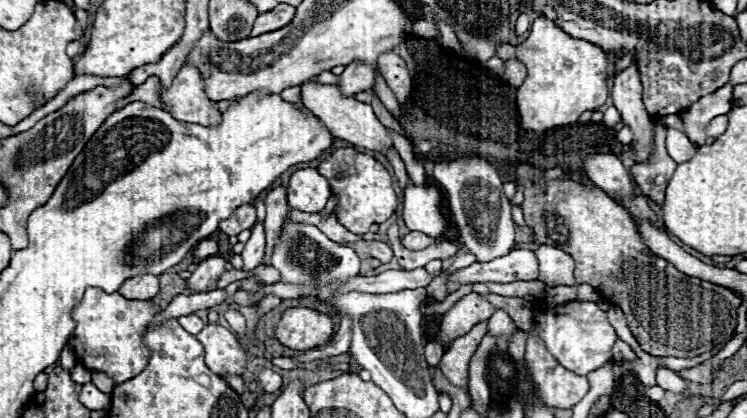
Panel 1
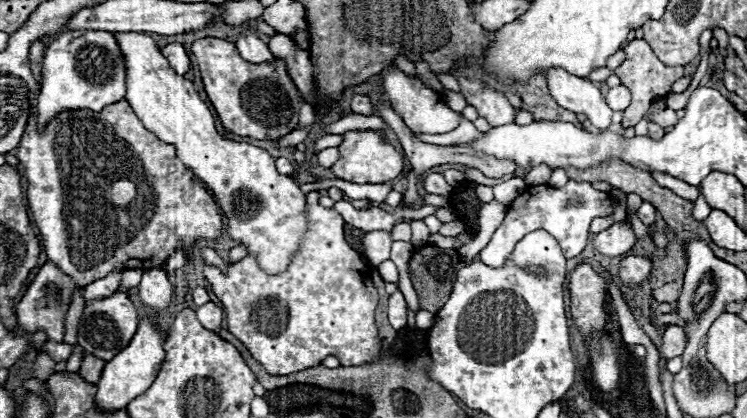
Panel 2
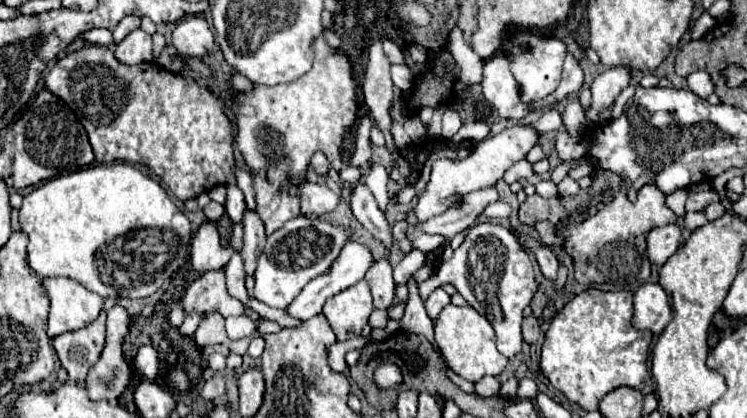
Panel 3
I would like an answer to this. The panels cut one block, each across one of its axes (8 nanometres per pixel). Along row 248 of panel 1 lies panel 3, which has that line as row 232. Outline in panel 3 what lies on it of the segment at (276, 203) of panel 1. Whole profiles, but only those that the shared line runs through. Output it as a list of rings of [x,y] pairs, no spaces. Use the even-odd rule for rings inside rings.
[[[324,36],[314,40],[314,54],[312,70],[294,82],[276,86],[254,84],[248,92],[230,96],[230,108],[238,128],[236,146],[244,164],[250,168],[256,212],[266,226],[266,234],[272,234],[290,218],[300,216],[300,196],[288,194],[286,184],[306,182],[312,154],[324,152],[332,168],[338,168],[338,172],[348,166],[366,168],[372,162],[370,130],[354,128],[358,120],[358,86],[352,76],[350,60],[328,46]]]

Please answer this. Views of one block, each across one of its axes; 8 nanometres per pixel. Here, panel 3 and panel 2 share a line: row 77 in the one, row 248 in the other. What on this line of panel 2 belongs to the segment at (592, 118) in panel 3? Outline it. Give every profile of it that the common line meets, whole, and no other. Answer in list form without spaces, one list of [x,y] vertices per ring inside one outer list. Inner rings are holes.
[[[616,222],[608,230],[596,234],[596,248],[604,256],[622,256],[636,244],[636,234],[632,226],[626,222]]]

